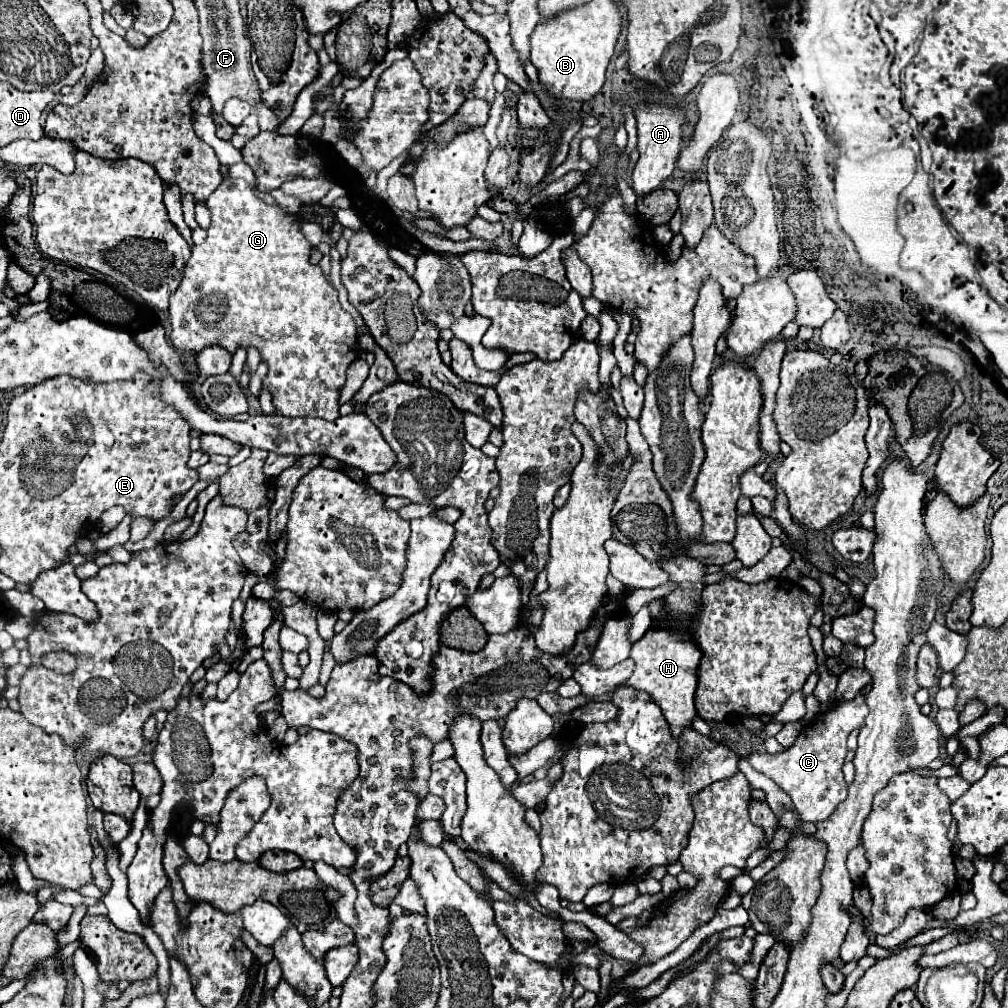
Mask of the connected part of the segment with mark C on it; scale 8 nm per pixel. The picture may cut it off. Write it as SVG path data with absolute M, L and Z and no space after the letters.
M857 696L851 702L835 702L833 712L825 712L823 720L809 724L807 728L803 728L803 732L797 736L795 744L787 750L783 750L781 754L751 754L749 762L755 770L759 770L761 774L769 776L793 802L793 806L797 808L797 812L801 814L803 822L819 822L819 820L827 820L835 808L839 806L839 802L843 802L847 798L847 784L843 780L843 760L847 754L847 736L851 734L851 730L859 730L865 722L865 714L869 712L865 698Z

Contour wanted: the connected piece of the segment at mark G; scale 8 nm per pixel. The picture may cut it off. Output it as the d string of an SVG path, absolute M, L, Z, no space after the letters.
M225 178L205 200L205 206L211 214L207 238L203 244L191 248L183 280L175 294L171 294L169 338L173 346L189 352L199 352L213 344L225 346L225 350L231 352L239 346L255 346L269 364L263 388L273 394L273 404L279 414L289 418L339 418L339 396L345 386L345 370L357 358L357 328L351 314L341 308L337 290L325 280L321 268L309 262L311 246L301 234L297 218L283 212L279 206L265 204L247 182L233 178Z

